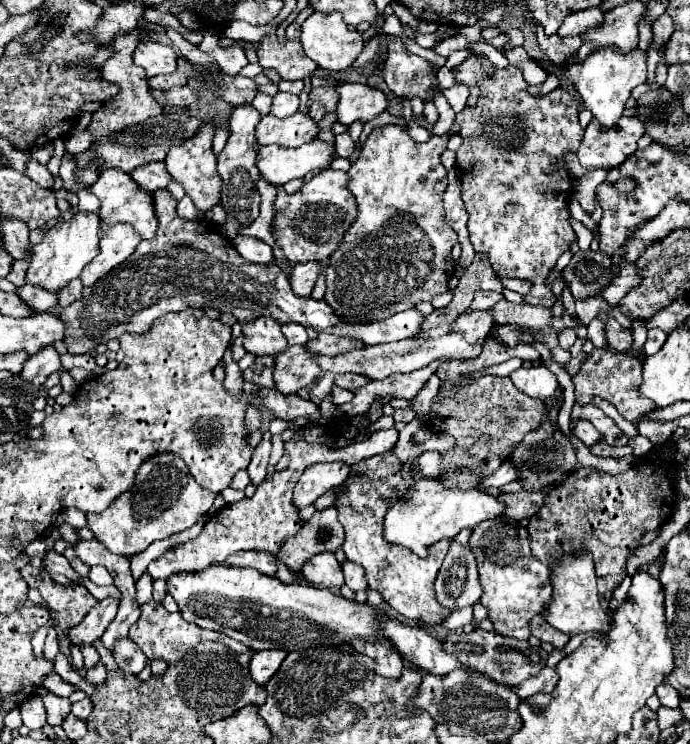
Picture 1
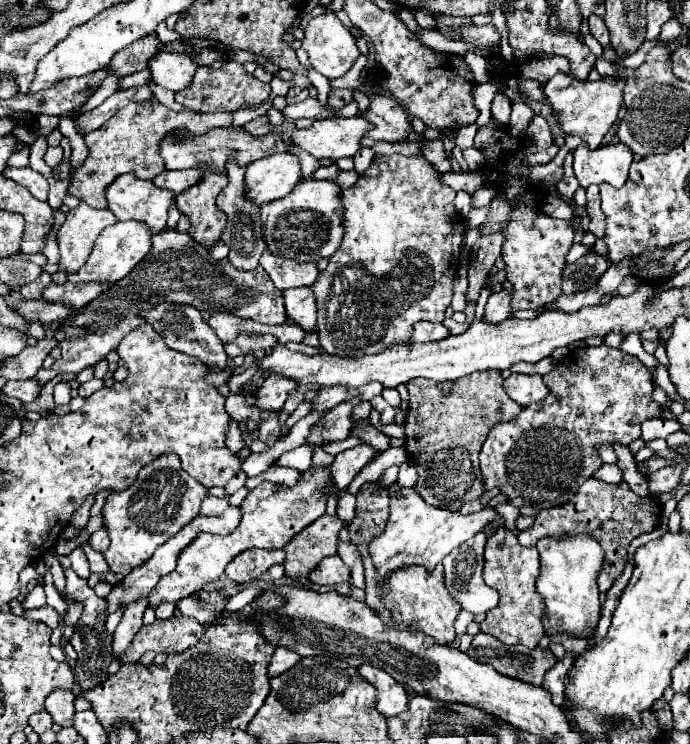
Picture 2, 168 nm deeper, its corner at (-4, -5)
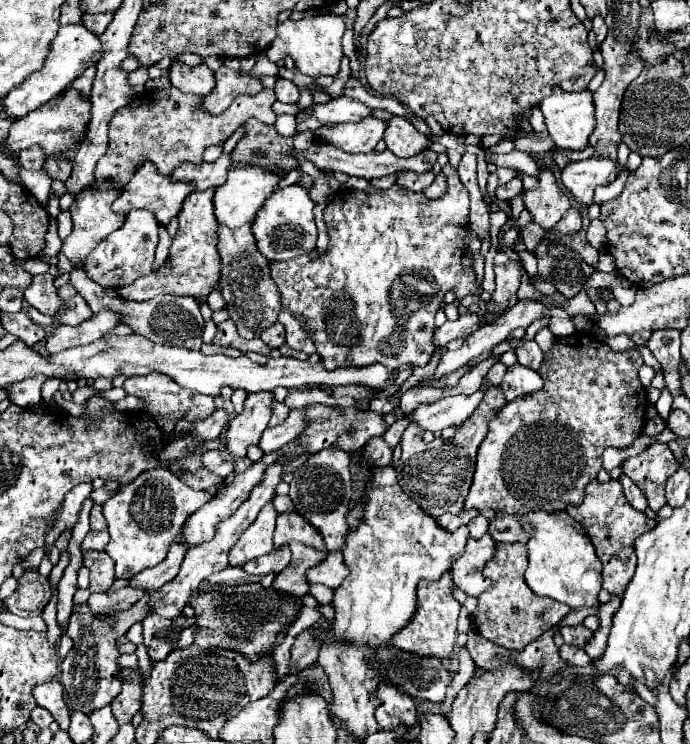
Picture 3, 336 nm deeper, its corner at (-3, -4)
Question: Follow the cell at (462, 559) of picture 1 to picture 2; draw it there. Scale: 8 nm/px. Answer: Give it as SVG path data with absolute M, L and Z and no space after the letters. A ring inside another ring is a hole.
M480 532L474 538L466 540L464 544L460 544L458 548L454 548L444 560L444 580L446 580L446 588L452 594L452 598L462 606L462 610L468 610L472 614L484 614L490 608L494 608L498 604L498 592L490 586L484 584L482 580L482 564L484 564L484 544L486 544L486 534Z

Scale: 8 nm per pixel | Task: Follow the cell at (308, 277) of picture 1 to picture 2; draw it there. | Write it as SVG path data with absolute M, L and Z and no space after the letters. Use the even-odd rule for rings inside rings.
M300 286L284 290L284 304L288 318L302 326L306 332L312 332L316 324L316 298L312 288Z

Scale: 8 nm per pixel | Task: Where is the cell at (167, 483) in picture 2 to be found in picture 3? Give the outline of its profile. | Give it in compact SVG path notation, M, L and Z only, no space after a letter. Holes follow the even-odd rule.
M167 469L143 471L135 481L121 487L119 493L103 505L107 531L111 535L105 551L115 561L115 577L131 579L139 571L159 565L167 557L171 541L183 529L189 515L201 509L209 499L211 495L207 491L187 487Z

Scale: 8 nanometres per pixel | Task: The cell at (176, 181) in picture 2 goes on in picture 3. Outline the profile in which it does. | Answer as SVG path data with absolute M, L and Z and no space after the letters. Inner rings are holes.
M221 155L217 161L213 163L199 163L199 165L191 165L191 163L183 163L179 165L171 179L183 179L183 181L193 181L197 191L205 191L211 187L219 187L225 183L229 169L233 167L233 161L229 155Z

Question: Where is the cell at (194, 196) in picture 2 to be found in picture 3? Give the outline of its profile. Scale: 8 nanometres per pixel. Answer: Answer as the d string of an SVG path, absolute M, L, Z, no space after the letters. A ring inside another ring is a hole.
M193 191L185 203L181 213L177 215L179 219L179 231L173 237L169 257L167 257L167 267L161 271L153 271L151 275L137 279L129 287L115 289L123 299L133 299L133 301L149 301L161 293L169 295L189 295L195 299L205 299L215 283L219 281L219 253L217 253L217 223L215 215L211 211L211 191Z

